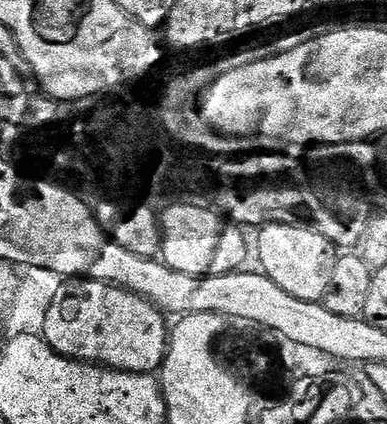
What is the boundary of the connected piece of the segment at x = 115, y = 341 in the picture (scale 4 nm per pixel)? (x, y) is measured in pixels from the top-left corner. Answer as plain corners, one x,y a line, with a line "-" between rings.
74,278
58,288
58,294
50,303
50,312
46,312
42,337
54,352
76,362
155,375
168,351
169,333
169,319
153,302
108,282

